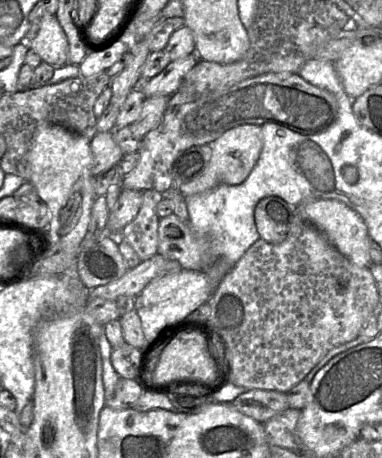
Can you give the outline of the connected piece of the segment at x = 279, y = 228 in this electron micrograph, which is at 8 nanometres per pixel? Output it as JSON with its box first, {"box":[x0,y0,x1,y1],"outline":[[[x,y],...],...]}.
{"box":[254,196,296,244],"outline":[[[269,196],[261,199],[254,210],[255,225],[260,238],[277,244],[287,237],[296,208],[282,198]]]}

